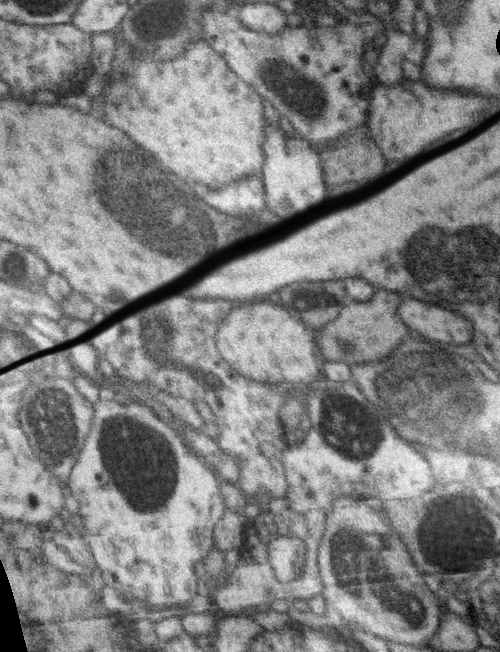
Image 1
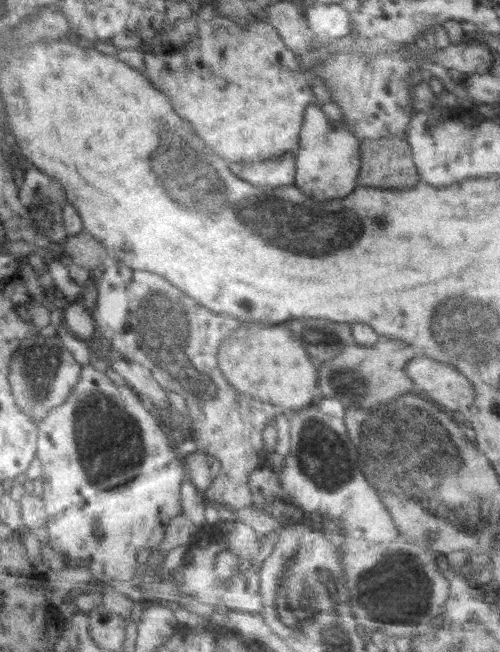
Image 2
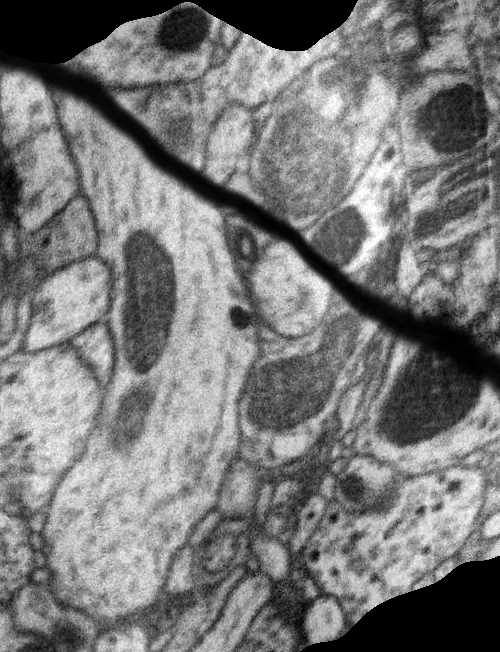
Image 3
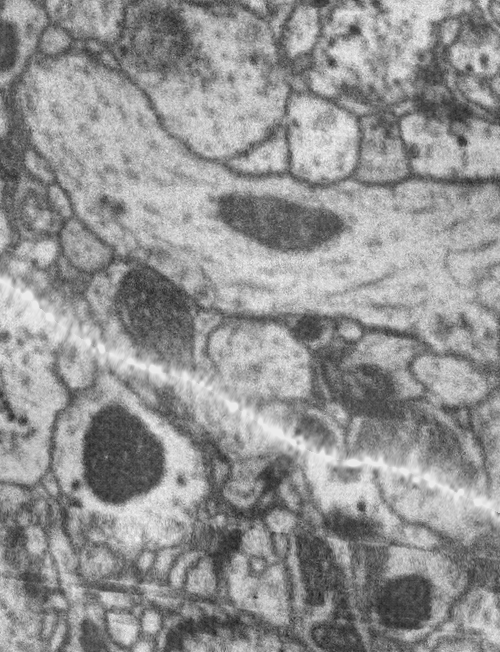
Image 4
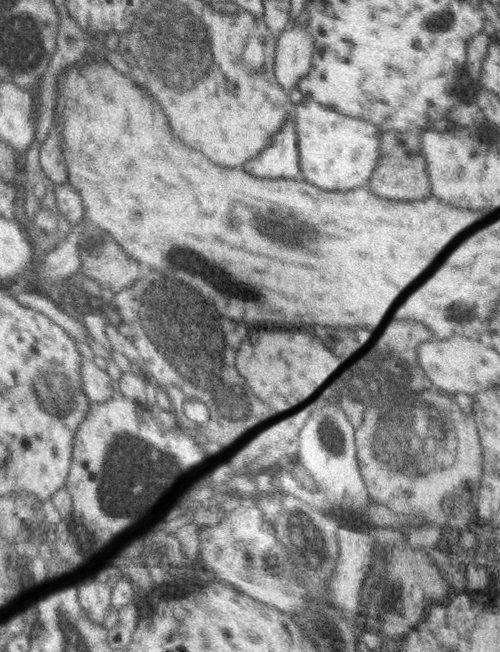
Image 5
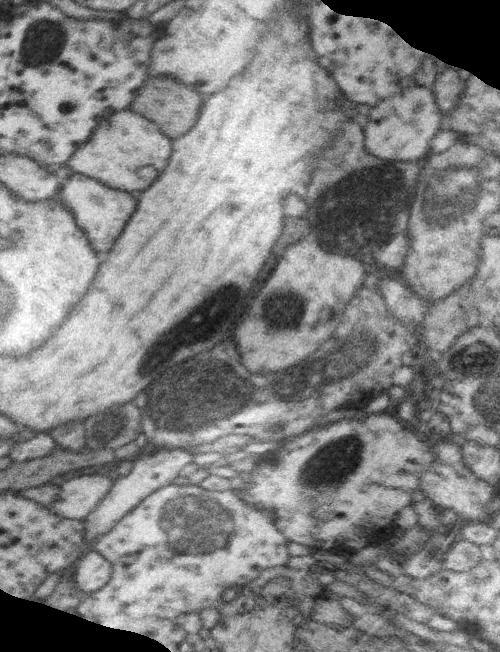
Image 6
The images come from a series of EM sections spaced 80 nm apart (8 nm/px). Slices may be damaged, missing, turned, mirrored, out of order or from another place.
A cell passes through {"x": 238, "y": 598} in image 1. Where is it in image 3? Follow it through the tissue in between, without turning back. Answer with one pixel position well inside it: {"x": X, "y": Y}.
{"x": 454, "y": 308}

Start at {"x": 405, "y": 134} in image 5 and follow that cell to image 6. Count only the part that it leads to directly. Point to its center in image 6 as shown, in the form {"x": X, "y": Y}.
{"x": 175, "y": 105}

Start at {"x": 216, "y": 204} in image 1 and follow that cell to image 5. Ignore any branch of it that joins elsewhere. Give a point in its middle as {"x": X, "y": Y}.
{"x": 283, "y": 160}

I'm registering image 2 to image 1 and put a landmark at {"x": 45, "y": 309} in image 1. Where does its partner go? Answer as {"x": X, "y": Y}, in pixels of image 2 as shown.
{"x": 54, "y": 247}

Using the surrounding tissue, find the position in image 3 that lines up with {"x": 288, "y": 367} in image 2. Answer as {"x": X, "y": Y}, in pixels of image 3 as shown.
{"x": 290, "y": 269}

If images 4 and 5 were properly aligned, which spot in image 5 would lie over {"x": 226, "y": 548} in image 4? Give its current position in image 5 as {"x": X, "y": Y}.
{"x": 198, "y": 519}

